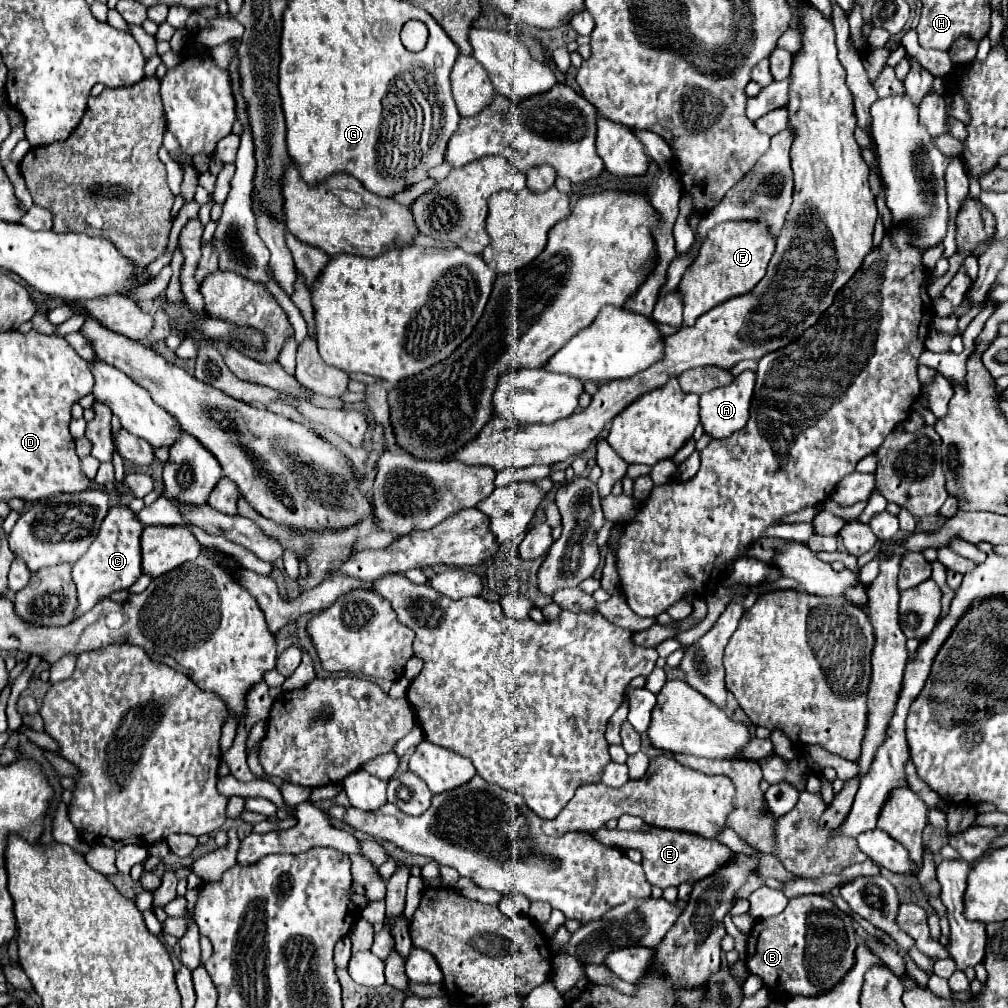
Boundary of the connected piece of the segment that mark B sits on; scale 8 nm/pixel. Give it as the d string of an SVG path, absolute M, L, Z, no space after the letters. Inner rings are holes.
M799 896L791 898L787 908L771 918L755 920L747 938L747 970L763 980L771 998L821 996L835 988L855 964L859 936L851 918L843 914L829 898Z

